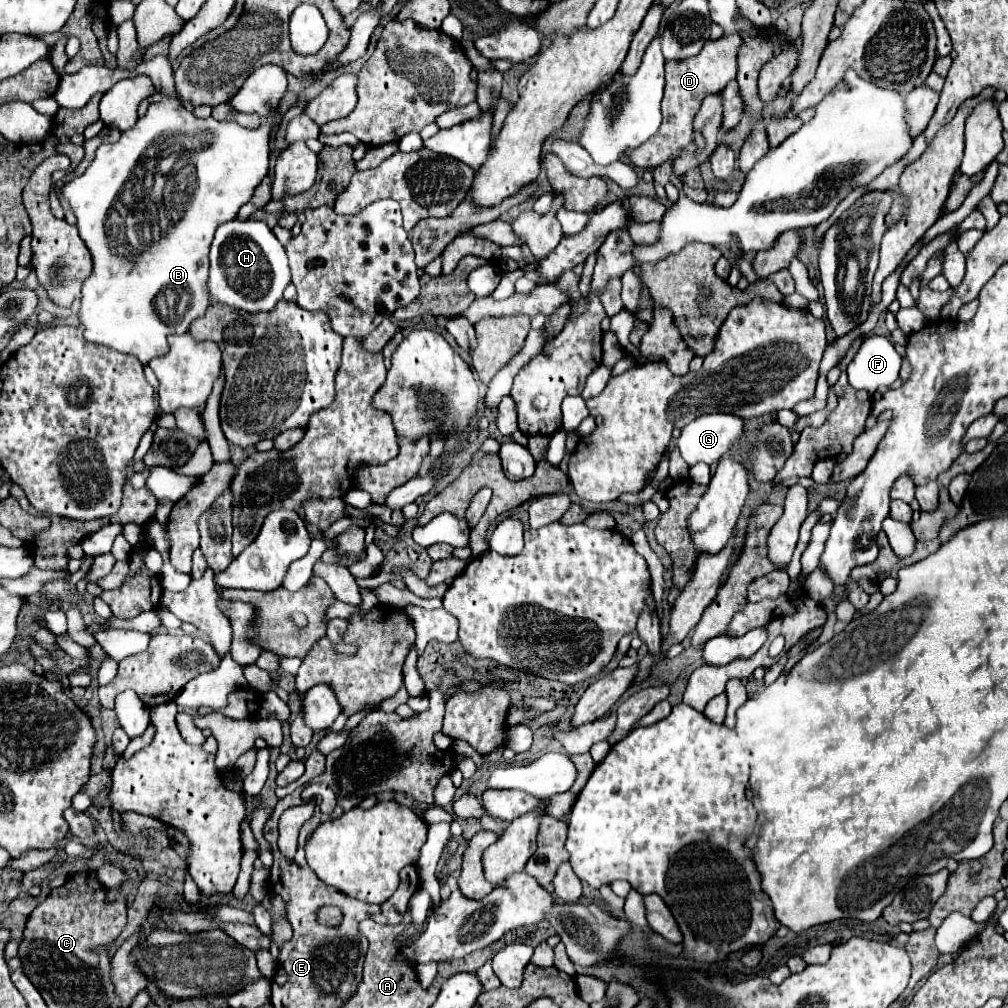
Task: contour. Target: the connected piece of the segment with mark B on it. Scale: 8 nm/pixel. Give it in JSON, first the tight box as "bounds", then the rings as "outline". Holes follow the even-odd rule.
{"bounds":[61,57,281,363],"outline":[[[153,57],[151,61],[145,61],[143,65],[139,65],[135,69],[139,75],[147,75],[153,85],[157,87],[159,95],[161,95],[161,101],[157,103],[151,103],[145,117],[139,117],[135,127],[133,129],[127,129],[121,133],[121,139],[115,141],[115,143],[105,143],[97,149],[95,153],[95,159],[91,161],[91,165],[85,169],[83,175],[71,179],[67,185],[61,187],[61,195],[69,201],[75,217],[77,217],[77,229],[79,229],[79,235],[81,239],[85,241],[87,249],[91,251],[91,257],[93,257],[93,271],[91,275],[83,281],[83,295],[81,295],[81,307],[79,307],[79,313],[77,313],[77,319],[79,319],[79,325],[83,327],[83,335],[87,341],[91,343],[99,343],[99,345],[107,345],[111,349],[117,349],[121,353],[131,353],[135,355],[141,363],[149,363],[153,357],[163,357],[167,355],[169,347],[167,347],[167,335],[169,333],[187,333],[189,325],[203,317],[207,307],[209,307],[209,295],[207,295],[207,267],[209,267],[209,245],[211,245],[211,239],[215,235],[215,229],[221,225],[221,223],[227,223],[231,219],[237,217],[237,211],[243,203],[247,203],[255,191],[255,187],[267,177],[267,171],[269,171],[269,137],[271,137],[271,131],[273,131],[273,125],[275,125],[275,117],[281,115],[281,105],[277,107],[271,107],[271,111],[261,117],[261,123],[257,129],[245,129],[241,125],[235,125],[233,121],[217,121],[215,117],[207,117],[207,119],[199,119],[195,117],[191,111],[187,111],[183,107],[183,103],[177,99],[177,93],[175,93],[175,83],[173,83],[173,69],[169,65],[169,59],[167,57]],[[131,235],[137,235],[139,239],[139,247],[133,247],[129,243],[129,237]]]}

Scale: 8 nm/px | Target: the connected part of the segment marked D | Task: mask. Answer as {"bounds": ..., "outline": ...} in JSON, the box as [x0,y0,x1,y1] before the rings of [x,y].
{"bounds":[631,35,743,169],"outline":[[[729,35],[721,37],[717,41],[707,41],[701,49],[699,55],[683,61],[671,61],[665,63],[665,97],[661,103],[663,109],[663,125],[659,129],[659,135],[651,137],[639,151],[631,151],[631,163],[635,167],[651,169],[659,167],[667,161],[673,161],[675,157],[681,155],[681,151],[693,141],[693,129],[691,129],[691,119],[695,111],[699,109],[701,101],[707,95],[719,93],[727,83],[735,81],[737,75],[737,55],[741,51],[743,39],[739,35]]]}

